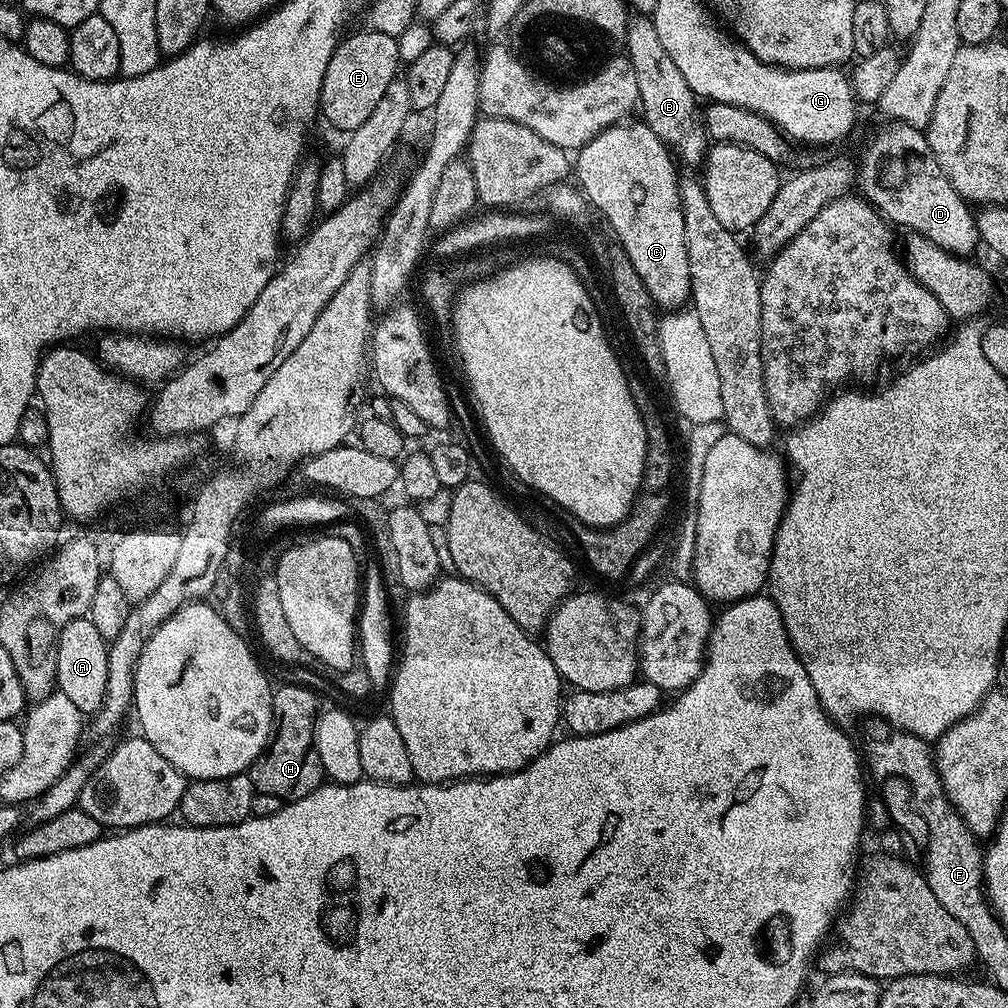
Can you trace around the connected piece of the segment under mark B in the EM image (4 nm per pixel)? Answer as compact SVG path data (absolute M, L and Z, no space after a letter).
M633 15L628 21L628 28L622 37L626 58L634 70L634 78L638 82L638 104L644 108L643 123L647 124L663 144L668 145L675 159L681 165L705 163L709 152L710 141L708 132L704 129L702 108L696 97L686 86L686 78L682 78L682 70L666 54L666 46L658 42L658 30L654 26L651 15Z

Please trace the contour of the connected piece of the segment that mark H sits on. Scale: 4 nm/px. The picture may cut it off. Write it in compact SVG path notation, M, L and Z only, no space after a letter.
M276 684L272 690L272 719L274 731L268 738L264 752L247 771L257 792L274 794L286 802L306 798L325 779L324 771L314 746L314 726L318 707L316 696L300 684Z

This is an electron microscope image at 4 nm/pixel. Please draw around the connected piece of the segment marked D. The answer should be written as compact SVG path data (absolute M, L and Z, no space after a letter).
M892 122L887 127L876 145L860 156L858 184L864 187L864 199L893 225L901 224L909 233L930 238L934 246L940 246L951 256L971 257L971 252L982 244L976 217L968 201L954 190L950 178L942 174L942 166L938 166L938 158L930 150L927 135L905 124Z

